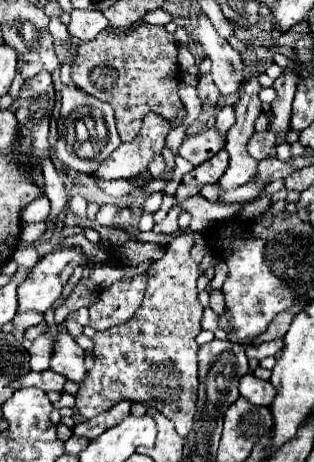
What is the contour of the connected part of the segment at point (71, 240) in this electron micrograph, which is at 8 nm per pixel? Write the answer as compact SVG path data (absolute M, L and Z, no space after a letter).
M82 234L62 239L54 250L68 248L70 245L75 246L78 245L78 243L81 243L83 250L85 250L85 254L87 254L87 256L94 262L103 262L108 259L106 250L103 250L101 246L97 246L97 244L91 244L91 242L88 241Z

